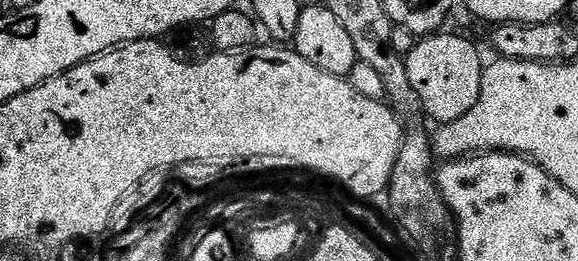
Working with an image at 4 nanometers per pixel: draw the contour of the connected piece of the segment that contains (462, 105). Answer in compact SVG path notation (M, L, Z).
M448 32L433 33L417 40L415 47L404 57L410 87L414 87L418 95L420 109L428 112L440 125L462 119L462 115L478 103L478 91L486 68L485 62L480 62L480 53L474 42Z

